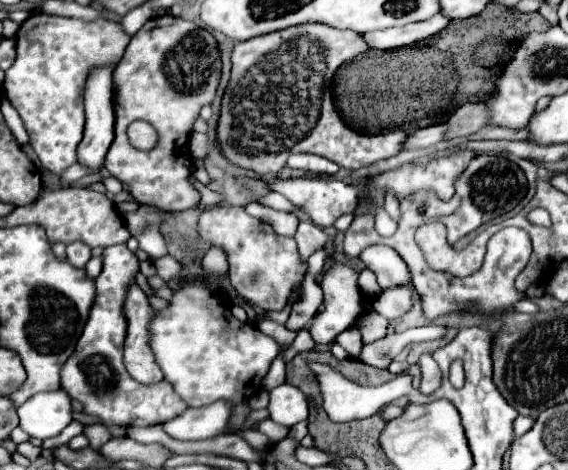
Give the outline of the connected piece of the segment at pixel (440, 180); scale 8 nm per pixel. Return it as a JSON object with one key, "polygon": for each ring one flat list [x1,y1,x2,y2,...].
{"polygon":[[464,151,446,159,432,161,426,167,418,165,402,165,394,171,382,173,374,179,376,189,394,189,396,197,402,199,414,191,420,189,430,189,434,191,440,199,450,199,454,195,454,181,456,177,464,171,466,163,474,157,474,151]]}

